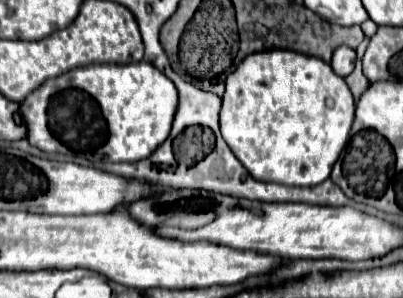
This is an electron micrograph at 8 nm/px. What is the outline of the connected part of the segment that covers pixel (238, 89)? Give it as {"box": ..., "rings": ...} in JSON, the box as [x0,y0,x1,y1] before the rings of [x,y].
{"box":[220,49,356,187],"rings":[[[272,49],[272,51],[262,51],[262,53],[252,53],[250,57],[246,57],[238,69],[234,73],[228,75],[225,80],[225,92],[222,97],[222,111],[220,111],[220,129],[222,129],[222,137],[228,143],[228,147],[232,149],[232,153],[240,159],[240,163],[244,163],[244,167],[248,169],[248,173],[258,179],[258,181],[272,181],[272,183],[280,183],[280,185],[296,185],[296,187],[304,187],[304,185],[318,185],[322,181],[326,181],[330,177],[330,167],[334,167],[338,155],[344,151],[348,139],[350,139],[350,127],[354,121],[354,111],[356,111],[356,101],[350,95],[350,89],[346,87],[346,81],[342,77],[338,77],[334,73],[334,69],[324,63],[318,57],[310,57],[310,55],[302,55],[296,51],[286,51],[286,49]]]}

